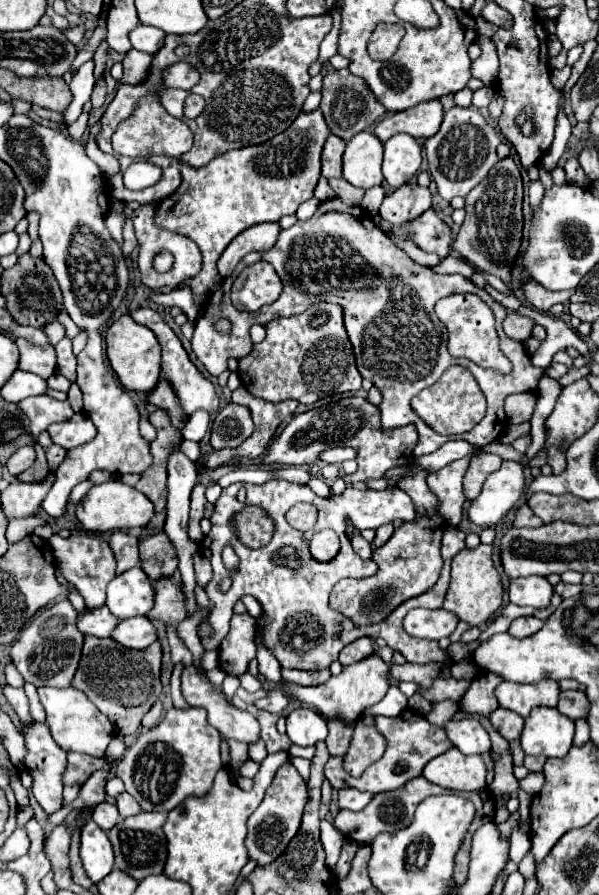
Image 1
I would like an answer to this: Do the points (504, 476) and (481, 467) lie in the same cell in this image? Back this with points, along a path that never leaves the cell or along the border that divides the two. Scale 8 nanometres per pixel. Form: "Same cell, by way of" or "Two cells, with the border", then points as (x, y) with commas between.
Two cells, with the border (472, 501), (480, 495), (488, 476), (498, 470), (503, 461)

